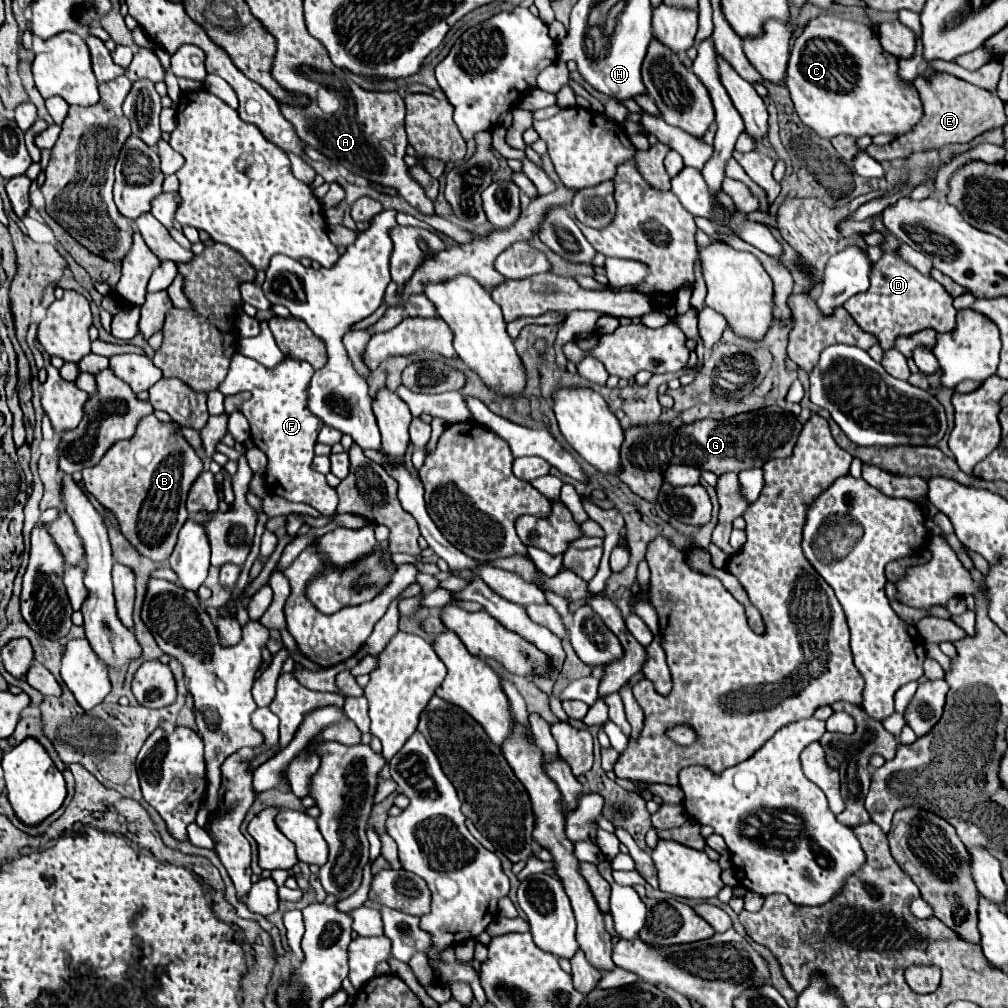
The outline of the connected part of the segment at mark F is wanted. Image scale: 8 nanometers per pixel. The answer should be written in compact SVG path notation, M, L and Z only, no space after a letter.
M234 353L228 375L224 383L220 383L220 391L224 395L240 391L250 393L250 399L240 407L240 411L250 423L250 439L268 457L266 485L270 487L270 493L288 501L308 503L322 515L332 515L338 507L336 489L326 483L322 473L312 469L314 445L322 427L322 421L308 409L308 385L312 375L314 369L306 361L284 359L274 369L266 369L254 359Z

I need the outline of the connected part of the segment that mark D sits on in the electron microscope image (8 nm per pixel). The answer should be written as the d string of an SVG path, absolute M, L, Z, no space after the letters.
M884 253L880 261L876 261L876 269L872 271L870 289L850 297L844 307L854 317L854 321L868 333L880 339L880 347L888 351L894 345L898 335L910 335L920 329L932 327L936 331L948 331L956 325L956 309L952 305L952 295L932 277L918 273L900 257L892 257L892 253Z

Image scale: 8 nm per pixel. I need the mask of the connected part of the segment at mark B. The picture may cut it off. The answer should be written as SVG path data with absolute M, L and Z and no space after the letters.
M148 415L138 423L136 435L118 441L96 467L82 471L84 489L114 511L122 535L148 559L166 561L176 545L178 531L188 519L186 495L202 471L202 459L184 439L180 425L162 423Z

